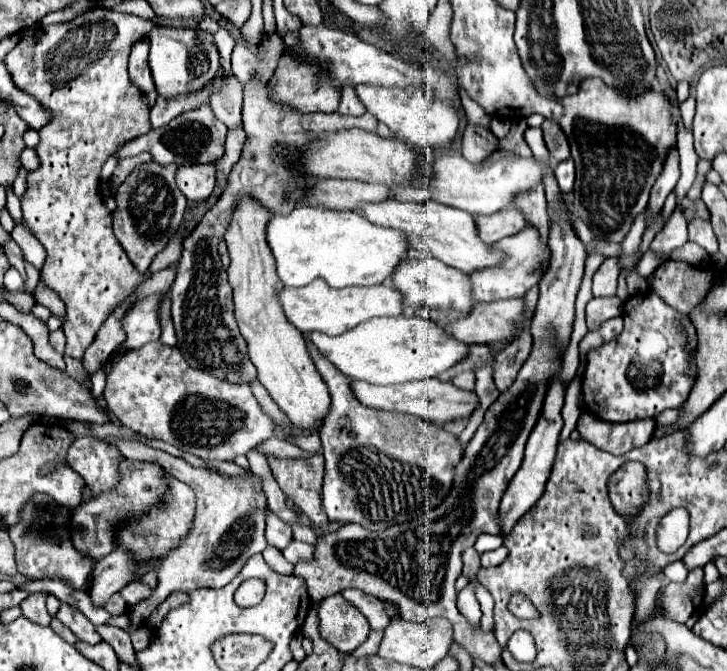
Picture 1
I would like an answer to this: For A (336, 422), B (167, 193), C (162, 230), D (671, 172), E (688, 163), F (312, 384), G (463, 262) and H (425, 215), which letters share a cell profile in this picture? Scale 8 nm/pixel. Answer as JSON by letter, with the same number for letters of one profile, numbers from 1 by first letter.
{"A":1,"B":2,"C":2,"D":3,"E":4,"F":5,"G":6,"H":6}

